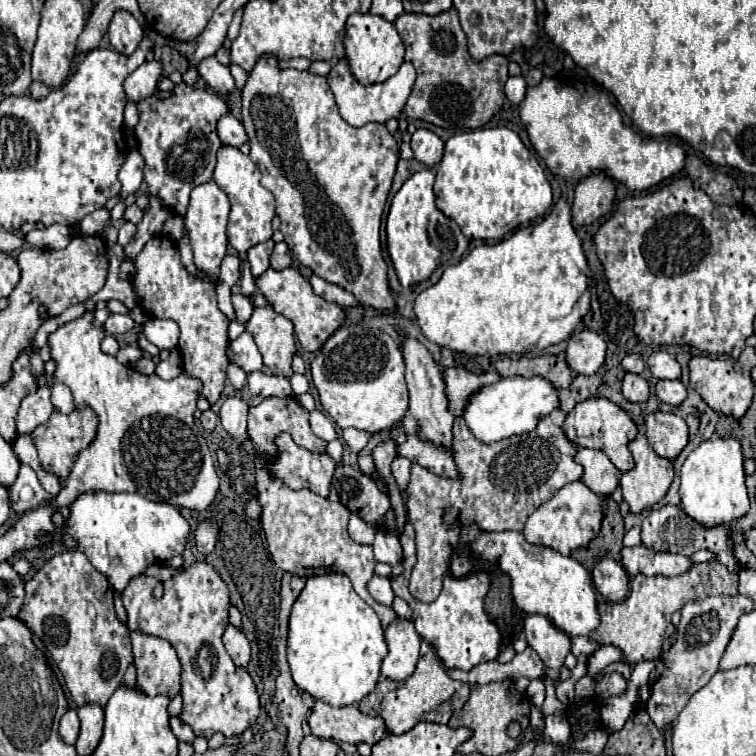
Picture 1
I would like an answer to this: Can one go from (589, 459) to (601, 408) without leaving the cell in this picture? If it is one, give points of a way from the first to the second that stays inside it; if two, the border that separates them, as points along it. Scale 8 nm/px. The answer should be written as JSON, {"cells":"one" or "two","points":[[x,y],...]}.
{"cells":"two","points":[[578,447],[603,450],[603,452],[605,452],[605,454],[609,456],[609,460],[611,460],[611,462],[613,462],[613,464],[622,473]]}

